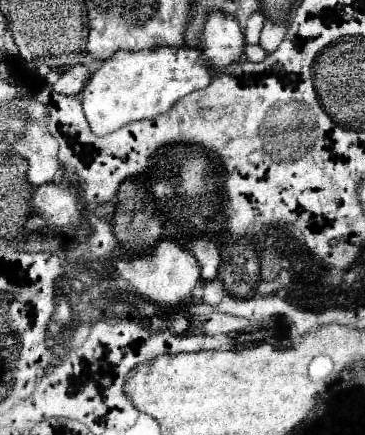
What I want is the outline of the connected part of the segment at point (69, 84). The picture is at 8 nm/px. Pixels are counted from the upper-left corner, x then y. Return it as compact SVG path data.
M76 65L76 67L68 69L66 73L62 73L60 79L52 85L52 89L56 93L62 93L62 95L78 95L84 89L86 77L88 77L86 67L84 65Z

